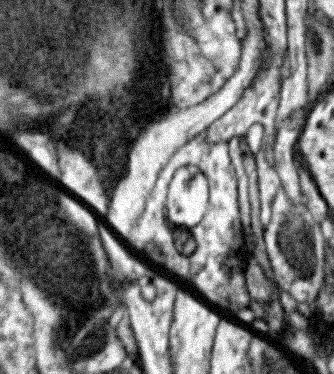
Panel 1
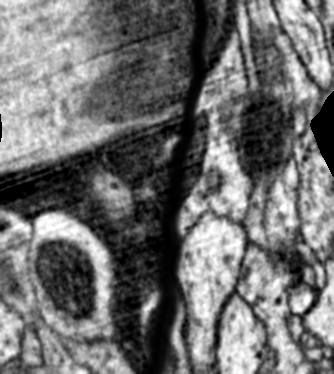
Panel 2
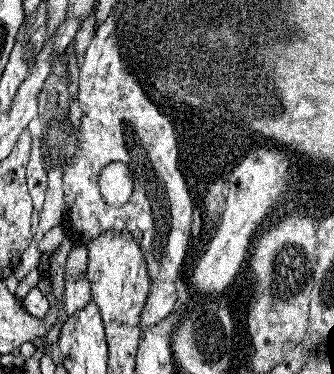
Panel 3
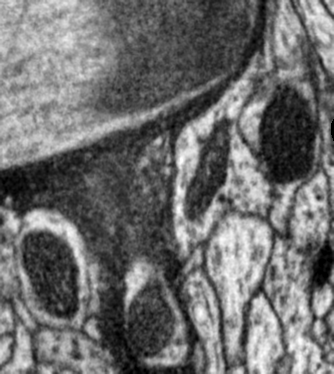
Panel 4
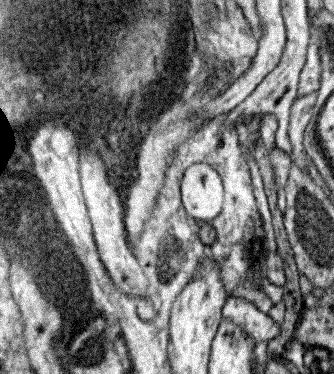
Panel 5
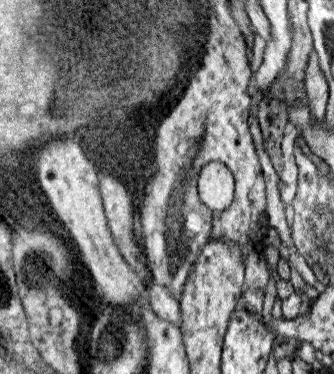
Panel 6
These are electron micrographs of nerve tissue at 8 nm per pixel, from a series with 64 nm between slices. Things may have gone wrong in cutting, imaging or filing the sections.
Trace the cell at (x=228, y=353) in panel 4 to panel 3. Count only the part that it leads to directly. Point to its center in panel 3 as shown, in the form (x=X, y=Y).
(x=120, y=288)

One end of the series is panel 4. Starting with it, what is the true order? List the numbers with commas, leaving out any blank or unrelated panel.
4, 2, 3, 6, 5, 1

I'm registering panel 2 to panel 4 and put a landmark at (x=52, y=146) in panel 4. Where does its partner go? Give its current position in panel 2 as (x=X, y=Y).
(x=67, y=148)

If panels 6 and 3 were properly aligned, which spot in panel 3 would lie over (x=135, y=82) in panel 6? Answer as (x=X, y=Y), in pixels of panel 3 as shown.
(x=198, y=78)

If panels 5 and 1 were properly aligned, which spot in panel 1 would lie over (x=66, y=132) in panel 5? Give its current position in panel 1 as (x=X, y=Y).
(x=52, y=146)

